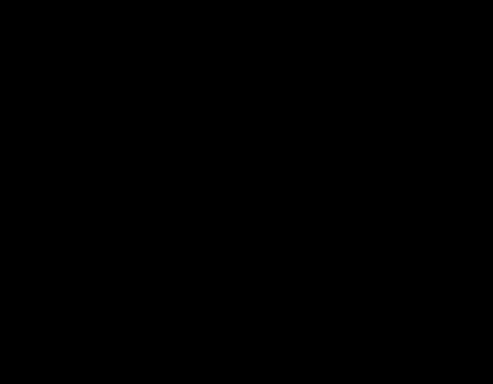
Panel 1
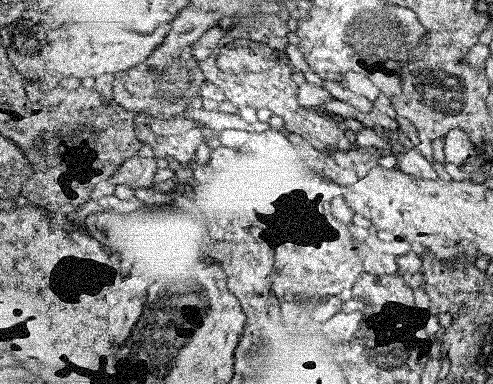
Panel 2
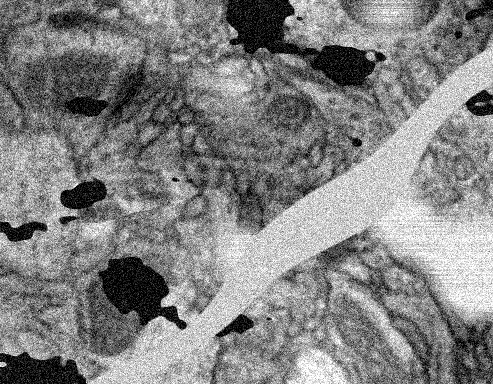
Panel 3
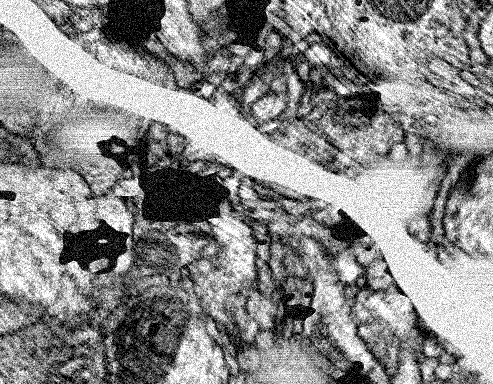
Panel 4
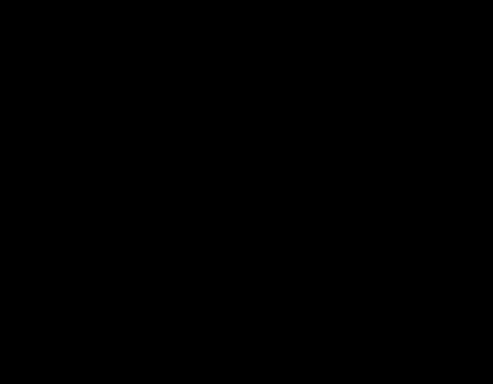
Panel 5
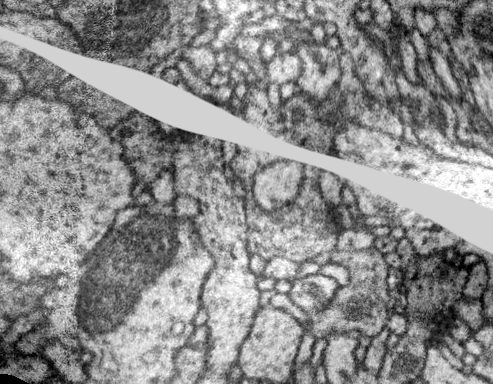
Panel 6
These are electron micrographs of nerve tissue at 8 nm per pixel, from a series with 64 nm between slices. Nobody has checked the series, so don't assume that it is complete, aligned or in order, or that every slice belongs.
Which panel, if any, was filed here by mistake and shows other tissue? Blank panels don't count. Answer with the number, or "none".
none

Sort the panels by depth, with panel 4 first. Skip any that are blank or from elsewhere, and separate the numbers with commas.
4, 3, 6, 2

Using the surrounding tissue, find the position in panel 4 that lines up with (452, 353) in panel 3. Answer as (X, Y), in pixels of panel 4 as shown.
(412, 345)

